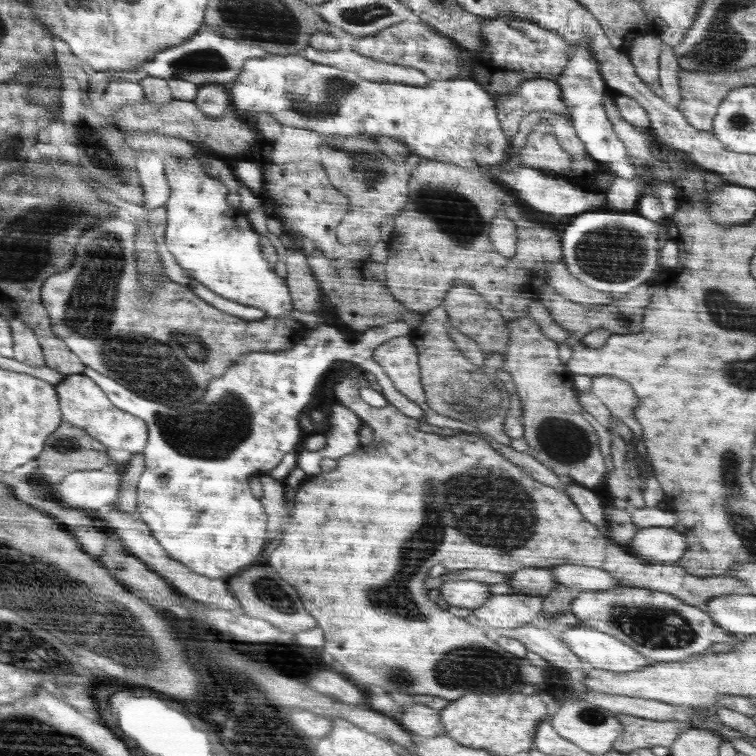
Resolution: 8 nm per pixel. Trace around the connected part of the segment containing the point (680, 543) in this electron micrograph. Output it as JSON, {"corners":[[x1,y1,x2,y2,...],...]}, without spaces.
{"corners":[[672,527,641,528,629,546,631,555,639,557,646,563,677,563,679,558,686,553,685,535]]}

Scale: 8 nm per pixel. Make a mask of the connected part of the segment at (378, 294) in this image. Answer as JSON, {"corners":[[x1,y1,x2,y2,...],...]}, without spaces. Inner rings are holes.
{"corners":[[309,240,302,241,302,244,304,246,302,250,307,255,315,277,321,282,324,294,327,294,328,298,331,298,331,302,335,304,336,313,344,325,350,326,356,332,364,332,394,321,406,321,410,330,420,326,424,314,408,311,404,305,400,305,394,299,394,295,390,293,390,288,372,277,370,270,366,269,365,259,353,260,348,267,334,269,330,267,330,262,325,254,321,250,313,248]]}

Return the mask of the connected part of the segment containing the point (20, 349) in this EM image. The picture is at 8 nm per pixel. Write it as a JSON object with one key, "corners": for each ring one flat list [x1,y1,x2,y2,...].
{"corners":[[21,318,11,321,12,334,15,337,15,359,28,366,39,367,47,365,44,347,34,329]]}

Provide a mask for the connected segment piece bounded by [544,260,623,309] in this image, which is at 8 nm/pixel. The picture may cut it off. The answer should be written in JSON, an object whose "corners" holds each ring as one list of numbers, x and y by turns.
{"corners":[[561,260,558,263,548,263,544,265,544,269,549,276,548,289,553,289,554,292,560,294,564,299,576,302,588,309,596,307,604,307,612,300,622,300,622,295,616,293,598,292,583,284,568,273,566,264]]}

